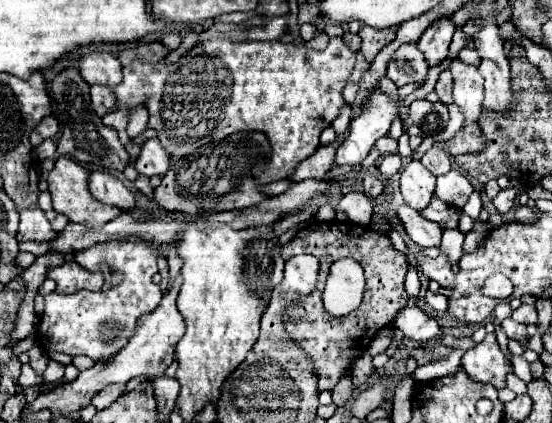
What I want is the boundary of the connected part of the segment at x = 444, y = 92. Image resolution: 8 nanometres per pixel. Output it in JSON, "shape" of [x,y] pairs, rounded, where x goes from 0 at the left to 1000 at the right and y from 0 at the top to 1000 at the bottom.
{"shape":[[[803,165],[795,189],[792,189],[792,203],[788,203],[788,217],[795,227],[795,236],[803,246],[817,246],[821,232],[817,232],[817,208],[821,208],[821,189],[817,189],[817,165]]]}

